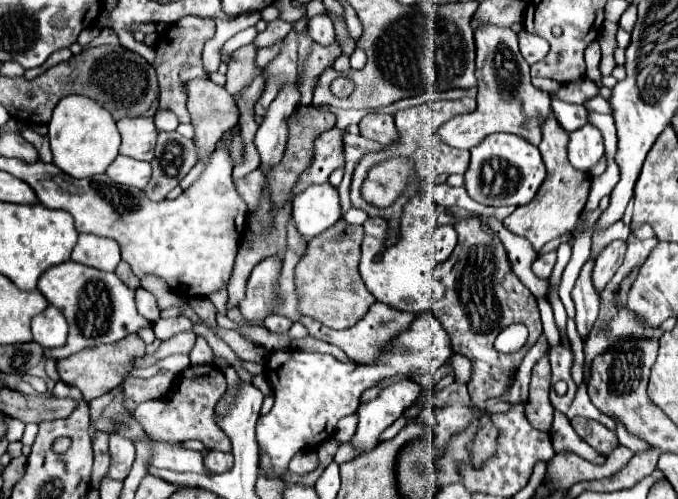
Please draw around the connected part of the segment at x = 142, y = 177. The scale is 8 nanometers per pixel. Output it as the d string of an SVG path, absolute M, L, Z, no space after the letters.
M119 155L107 169L107 175L119 185L143 189L151 179L151 165L145 161L135 161L131 157Z

